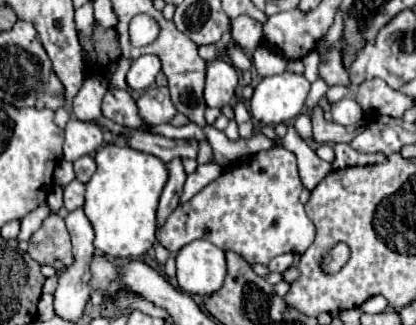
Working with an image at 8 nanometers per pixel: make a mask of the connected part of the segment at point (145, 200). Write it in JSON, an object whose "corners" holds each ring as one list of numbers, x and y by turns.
{"corners":[[115,143,101,147,95,153,95,163,97,171,87,183,85,193,85,215,95,229,95,249,119,259,137,259,155,243,155,211,167,183,167,167,155,155]]}

